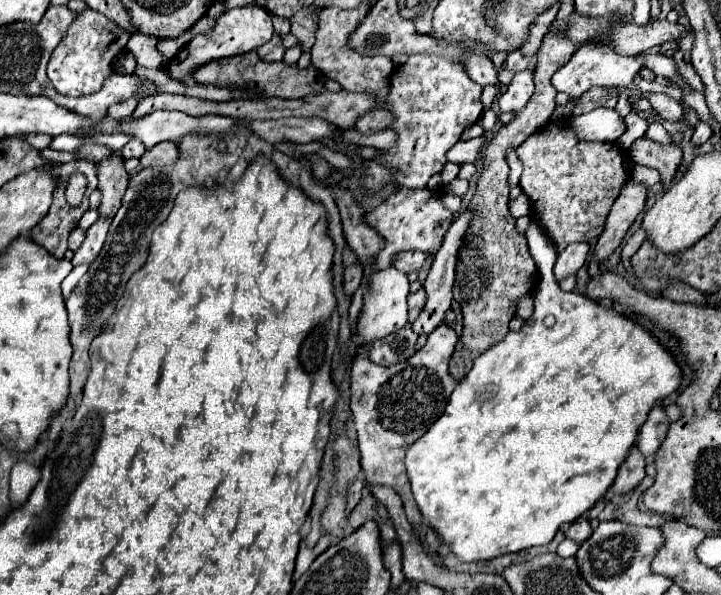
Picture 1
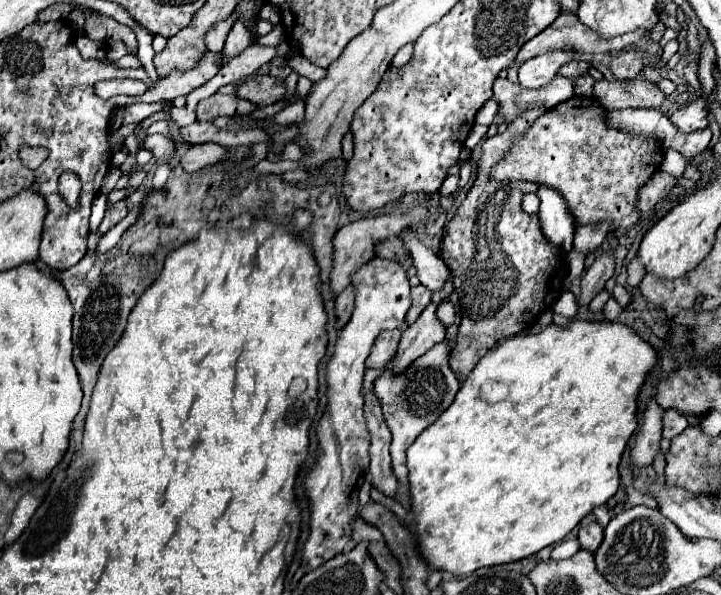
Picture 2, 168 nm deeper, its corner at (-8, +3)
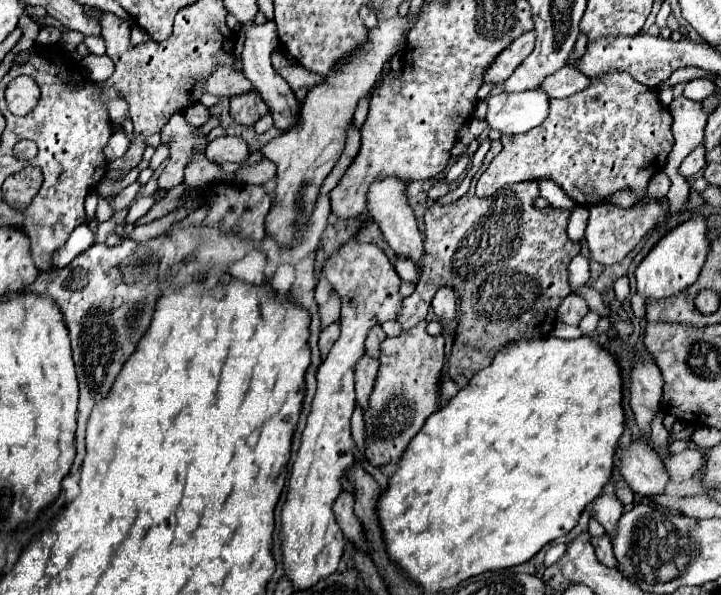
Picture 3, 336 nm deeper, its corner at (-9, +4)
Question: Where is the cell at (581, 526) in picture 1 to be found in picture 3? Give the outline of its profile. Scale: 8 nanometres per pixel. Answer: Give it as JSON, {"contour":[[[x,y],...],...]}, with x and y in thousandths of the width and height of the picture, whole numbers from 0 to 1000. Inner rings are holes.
{"contour":[[[840,897],[835,904],[821,904],[821,918],[827,924],[827,938],[832,948],[843,951],[843,955],[854,955],[854,938],[849,928],[849,914],[846,904],[840,904]]]}

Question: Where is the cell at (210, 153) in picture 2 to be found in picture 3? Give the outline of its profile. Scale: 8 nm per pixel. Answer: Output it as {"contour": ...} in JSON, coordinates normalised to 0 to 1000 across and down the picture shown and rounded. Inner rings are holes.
{"contour":[[[305,229],[294,235],[286,249],[286,266],[291,272],[338,272],[347,262],[344,242],[330,229]]]}

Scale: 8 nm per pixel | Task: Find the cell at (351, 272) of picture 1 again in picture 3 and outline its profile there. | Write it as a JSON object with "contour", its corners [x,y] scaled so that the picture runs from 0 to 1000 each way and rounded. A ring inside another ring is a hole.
{"contour":[[[463,541],[460,548],[455,548],[452,555],[447,555],[447,561],[444,561],[444,571],[441,571],[441,585],[444,585],[444,605],[449,605],[452,602],[452,595],[458,592],[458,585],[460,585],[460,578],[466,575],[466,568],[472,565],[472,548],[469,548],[469,541]]]}

